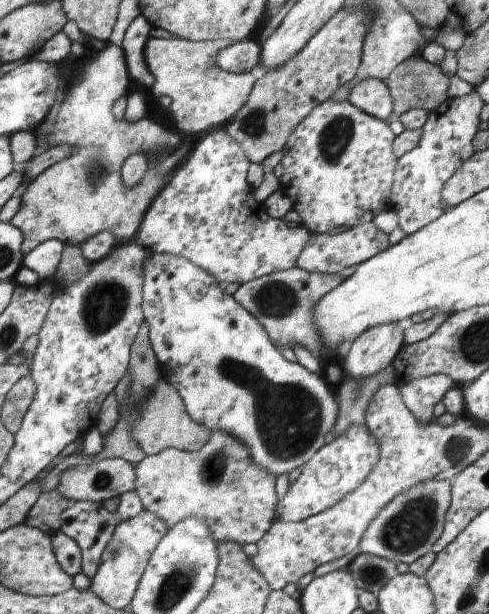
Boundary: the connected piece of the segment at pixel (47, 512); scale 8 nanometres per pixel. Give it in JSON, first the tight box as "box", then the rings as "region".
{"box":[25,488,72,535],"region":[[[57,488],[49,490],[49,492],[42,492],[32,510],[29,510],[29,514],[25,518],[25,526],[33,526],[52,535],[60,530],[61,512],[67,510],[67,507],[72,504],[72,501],[57,492]]]}

